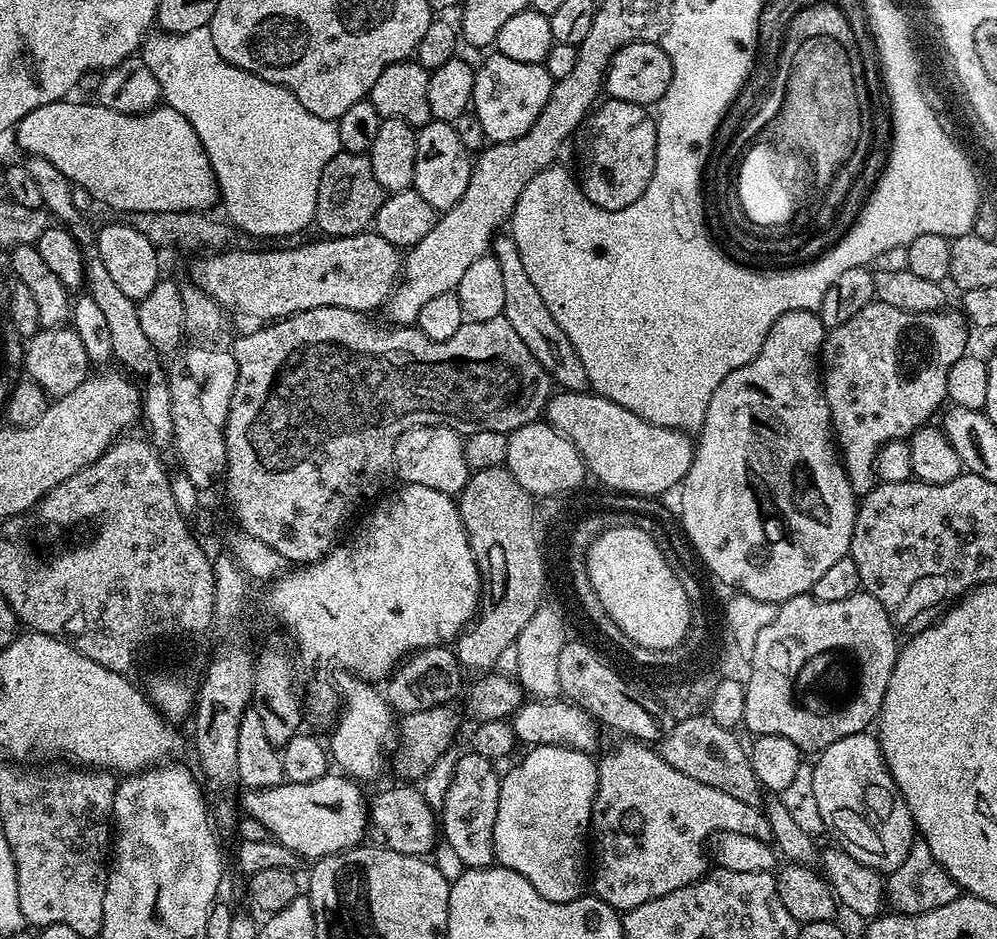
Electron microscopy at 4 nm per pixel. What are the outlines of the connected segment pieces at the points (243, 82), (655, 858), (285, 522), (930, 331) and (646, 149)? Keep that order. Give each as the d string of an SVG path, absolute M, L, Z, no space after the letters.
M207 28L190 30L190 34L174 36L170 32L157 31L149 35L142 45L142 58L150 70L154 70L154 78L158 78L160 86L160 95L163 103L169 108L178 110L194 126L206 154L210 158L210 166L216 175L216 186L218 189L218 200L222 205L224 203L224 212L227 219L234 227L241 228L248 235L265 238L265 236L292 236L295 232L303 230L307 224L311 225L316 218L316 203L318 202L318 178L322 178L322 170L326 170L326 162L334 158L341 152L340 139L338 138L338 126L336 121L318 118L318 114L310 114L302 102L288 88L283 88L280 84L266 82L222 58L218 50L214 50L214 38L210 38Z
M631 738L619 742L621 744L614 745L604 757L599 757L596 766L598 790L592 807L590 829L591 839L596 839L596 873L593 876L591 873L590 888L617 912L629 912L679 888L682 883L680 851L694 847L708 835L711 837L713 834L733 832L750 834L750 838L759 840L772 840L770 822L760 808L746 806L746 802L738 802L738 798L731 794L714 790L714 786L706 786L706 782L686 778L686 774L674 770L674 766L670 766L670 762L661 758L659 751L647 743Z
M318 306L314 310L295 312L282 320L253 327L256 328L253 332L248 332L245 336L237 335L233 342L231 350L236 356L238 378L233 397L230 398L229 416L224 428L228 500L232 503L232 512L236 515L237 522L240 523L237 524L239 531L266 542L270 550L278 550L278 554L282 554L282 558L286 558L293 565L303 566L321 560L341 539L340 531L343 530L344 523L363 504L371 505L389 487L388 483L393 483L394 446L398 437L406 430L420 424L437 424L443 428L455 428L461 434L478 430L510 433L527 424L537 423L545 415L548 402L554 395L552 379L548 377L546 370L542 370L538 358L534 358L534 354L526 350L526 342L518 338L514 326L510 326L504 316L490 318L486 322L468 320L458 330L458 334L454 334L454 338L446 338L446 342L434 342L426 338L426 334L422 334L415 326L387 327L375 324L372 318L362 312L346 310L342 306Z
M873 302L825 335L822 387L852 491L862 498L877 483L876 455L886 442L908 440L948 400L950 366L968 351L969 325L959 311L907 312Z
M608 98L587 117L578 136L581 136L578 183L586 198L602 210L622 210L638 202L654 174L656 121L653 113L643 104Z

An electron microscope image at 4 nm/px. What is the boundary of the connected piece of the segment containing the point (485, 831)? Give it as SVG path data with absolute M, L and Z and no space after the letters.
M471 750L465 752L465 756L463 754L457 755L454 776L450 778L450 790L446 790L446 802L438 812L438 818L442 827L442 840L443 843L450 846L450 850L454 850L454 854L458 854L458 858L462 858L465 868L490 868L493 867L496 858L496 851L494 850L494 818L498 818L498 794L500 793L502 776L499 771L496 773L497 765L493 761L482 758L482 754Z

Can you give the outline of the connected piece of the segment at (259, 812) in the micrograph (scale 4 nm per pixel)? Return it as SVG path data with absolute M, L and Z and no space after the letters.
M329 774L318 778L318 782L306 782L305 784L289 784L287 782L274 786L273 788L258 788L255 790L248 790L243 793L242 796L242 808L249 817L252 817L261 824L263 831L270 834L271 839L276 840L281 843L282 846L286 846L288 850L296 853L297 857L304 858L304 856L309 856L309 861L315 862L321 860L324 856L329 856L330 854L338 854L339 852L345 852L347 848L357 847L361 843L360 840L365 839L366 833L368 832L368 805L369 801L364 800L364 792L359 783L353 780L351 776L345 776L343 774Z

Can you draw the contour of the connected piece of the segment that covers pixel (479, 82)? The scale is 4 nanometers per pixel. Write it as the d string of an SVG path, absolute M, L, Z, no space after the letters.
M488 54L476 68L474 94L471 111L475 112L478 122L482 122L485 141L501 144L514 138L522 138L530 126L542 114L542 106L550 98L553 81L543 64L514 62L499 54Z

